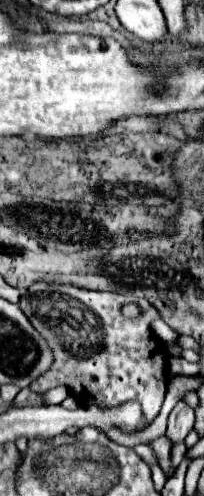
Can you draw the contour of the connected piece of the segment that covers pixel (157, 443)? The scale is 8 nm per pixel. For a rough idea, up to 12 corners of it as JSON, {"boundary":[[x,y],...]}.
{"boundary":[[164,436],[154,440],[150,446],[158,456],[159,465],[172,477],[172,444]]}

